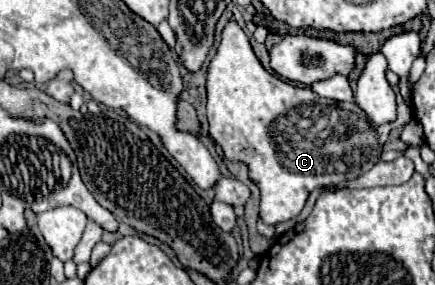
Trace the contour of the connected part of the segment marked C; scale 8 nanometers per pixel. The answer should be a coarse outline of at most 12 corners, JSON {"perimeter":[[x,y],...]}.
{"perimeter":[[236,21],[208,63],[208,133],[260,219],[378,163],[356,103],[270,75]]}

